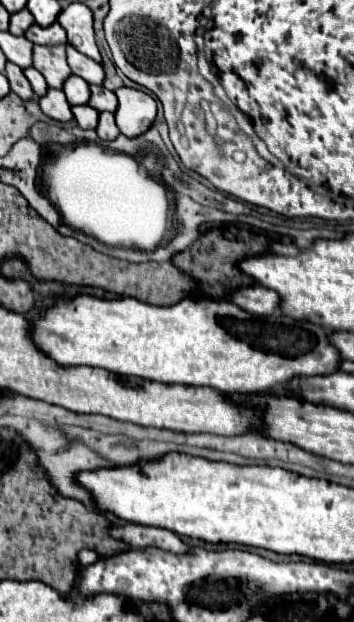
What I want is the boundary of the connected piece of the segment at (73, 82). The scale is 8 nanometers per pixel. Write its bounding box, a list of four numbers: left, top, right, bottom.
[64,75,90,105]

